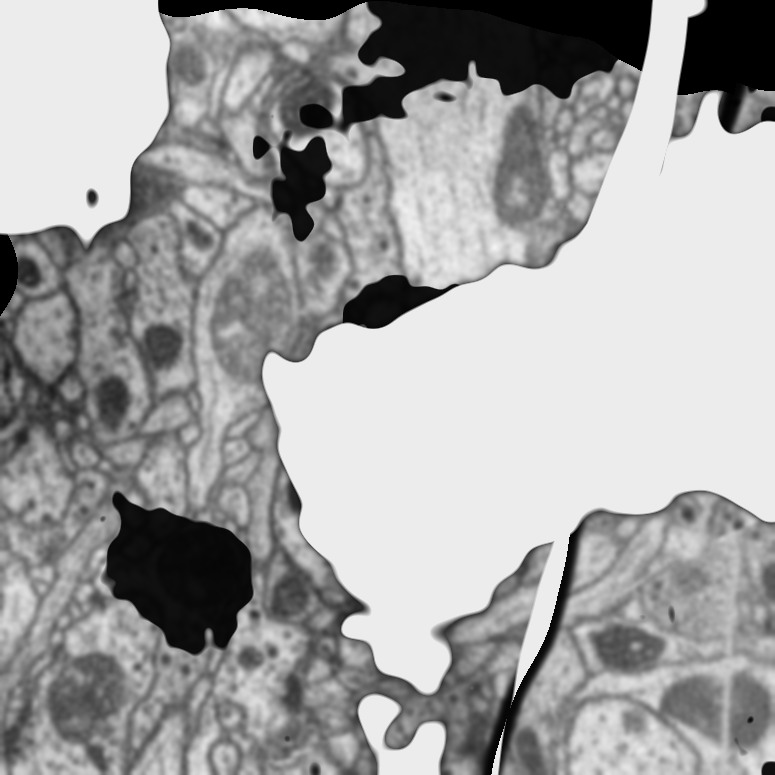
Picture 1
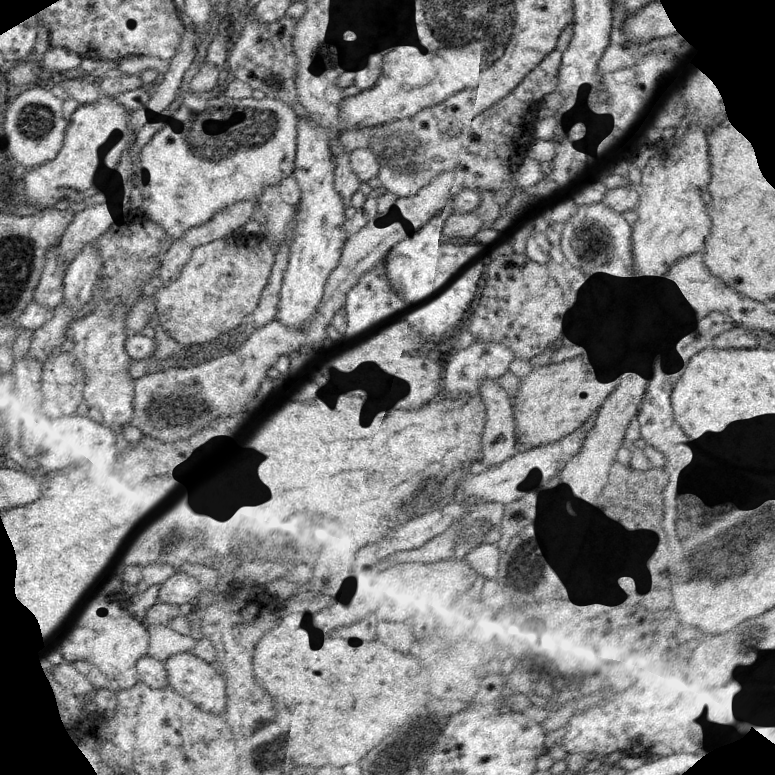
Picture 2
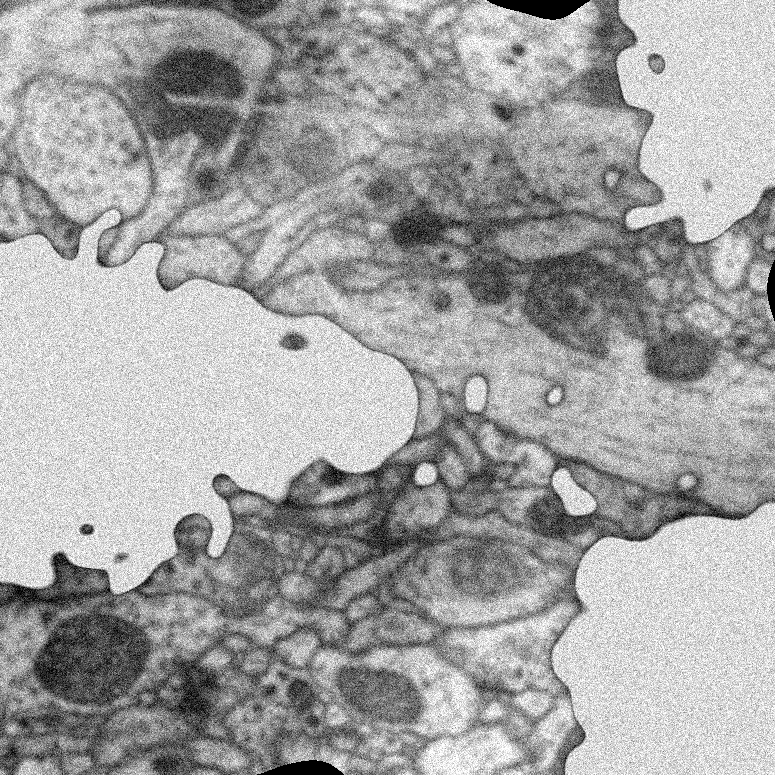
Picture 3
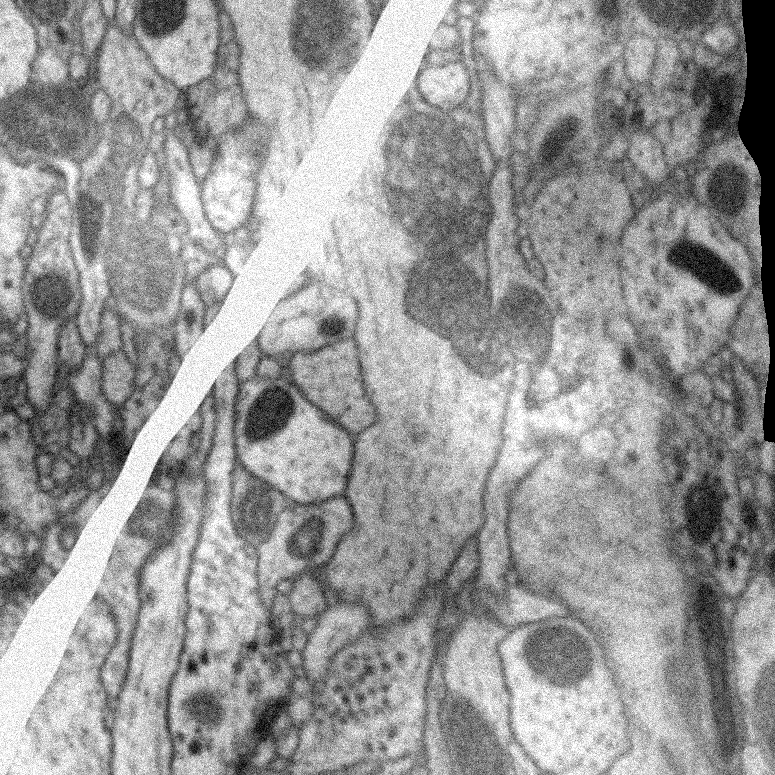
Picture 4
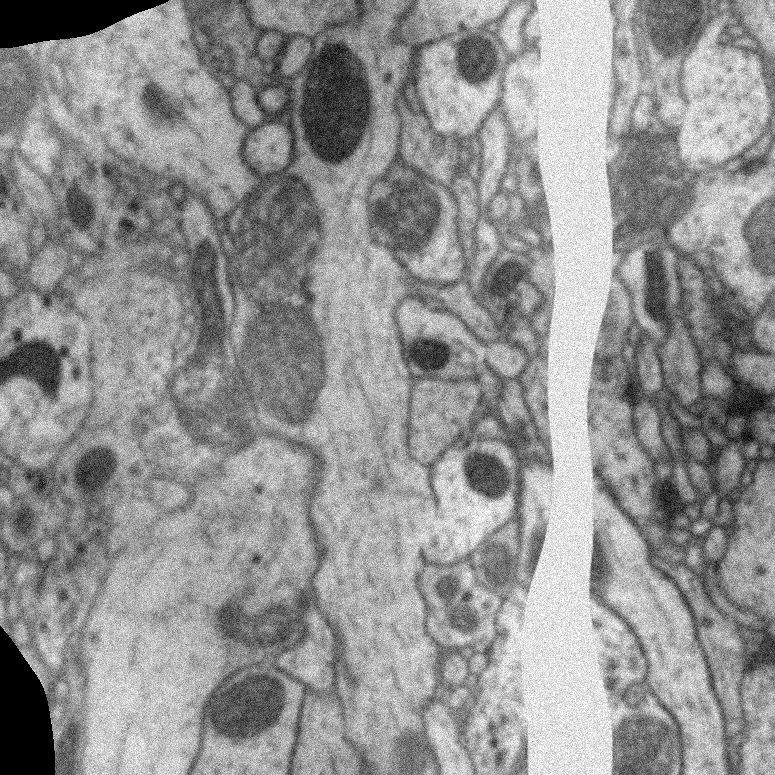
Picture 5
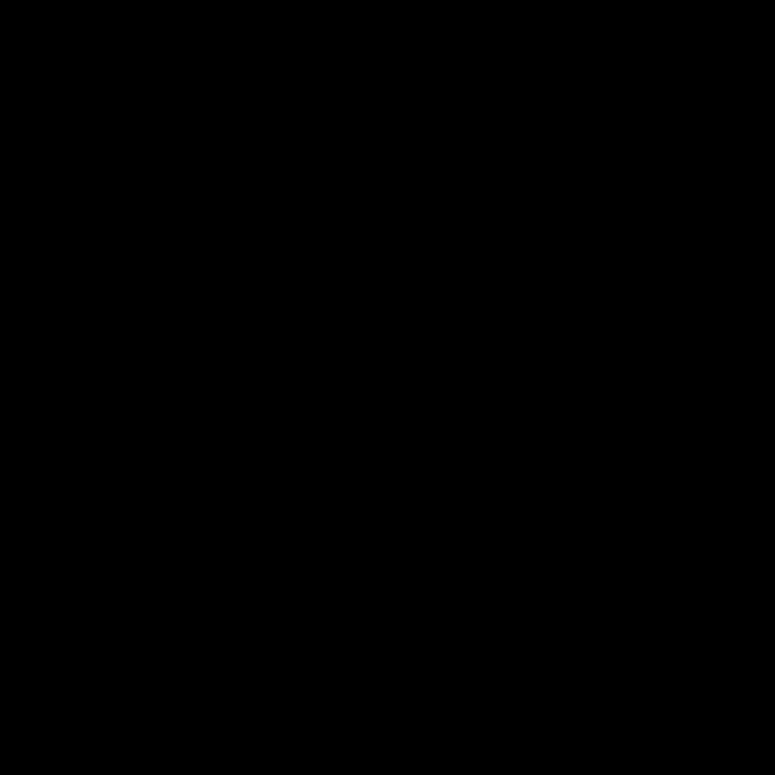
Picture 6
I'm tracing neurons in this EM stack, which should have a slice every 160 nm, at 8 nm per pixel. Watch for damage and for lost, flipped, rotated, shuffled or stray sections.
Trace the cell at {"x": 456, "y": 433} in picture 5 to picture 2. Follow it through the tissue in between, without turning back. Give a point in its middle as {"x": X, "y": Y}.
{"x": 356, "y": 358}

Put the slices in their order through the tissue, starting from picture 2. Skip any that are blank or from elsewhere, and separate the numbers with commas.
2, 3, 1, 4, 5

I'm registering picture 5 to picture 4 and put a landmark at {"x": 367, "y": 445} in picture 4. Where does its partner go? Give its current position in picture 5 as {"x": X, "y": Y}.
{"x": 419, "y": 481}

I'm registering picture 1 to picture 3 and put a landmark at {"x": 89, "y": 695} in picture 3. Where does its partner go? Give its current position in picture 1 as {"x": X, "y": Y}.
{"x": 51, "y": 697}

